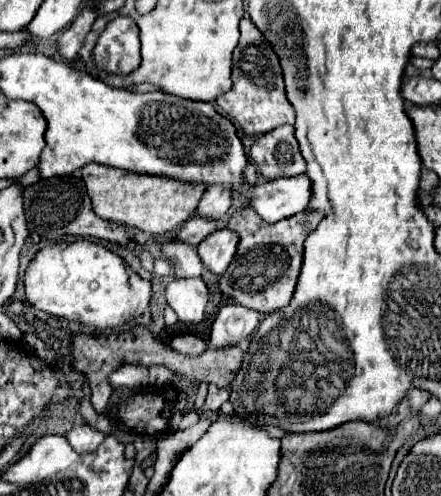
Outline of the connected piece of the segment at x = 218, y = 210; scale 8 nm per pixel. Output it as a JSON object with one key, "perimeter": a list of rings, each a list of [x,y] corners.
{"perimeter":[[[213,184],[205,190],[205,194],[197,206],[197,214],[203,218],[221,220],[227,214],[231,202],[233,202],[233,190],[223,184]]]}

